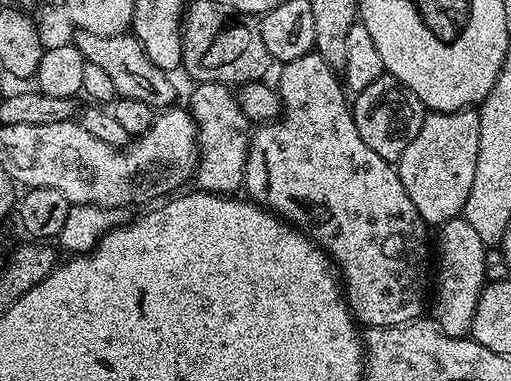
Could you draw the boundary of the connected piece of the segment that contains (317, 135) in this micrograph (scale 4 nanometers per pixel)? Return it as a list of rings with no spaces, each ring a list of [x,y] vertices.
[[[311,51],[300,55],[300,59],[292,59],[281,66],[282,74],[276,80],[278,98],[282,101],[280,119],[262,124],[250,134],[250,150],[246,156],[246,184],[244,193],[255,205],[261,205],[272,213],[277,213],[284,221],[290,222],[294,228],[305,233],[319,249],[323,249],[327,257],[336,266],[340,274],[340,284],[344,290],[346,304],[355,322],[366,327],[383,329],[389,325],[402,325],[405,321],[417,321],[423,316],[422,308],[428,305],[428,290],[432,285],[432,249],[426,246],[426,232],[428,226],[422,216],[416,211],[412,199],[408,199],[408,191],[404,191],[404,183],[400,183],[397,168],[391,162],[380,159],[364,139],[360,139],[360,131],[356,131],[356,123],[352,112],[351,102],[348,100],[347,90],[340,80],[339,74],[317,53]]]

